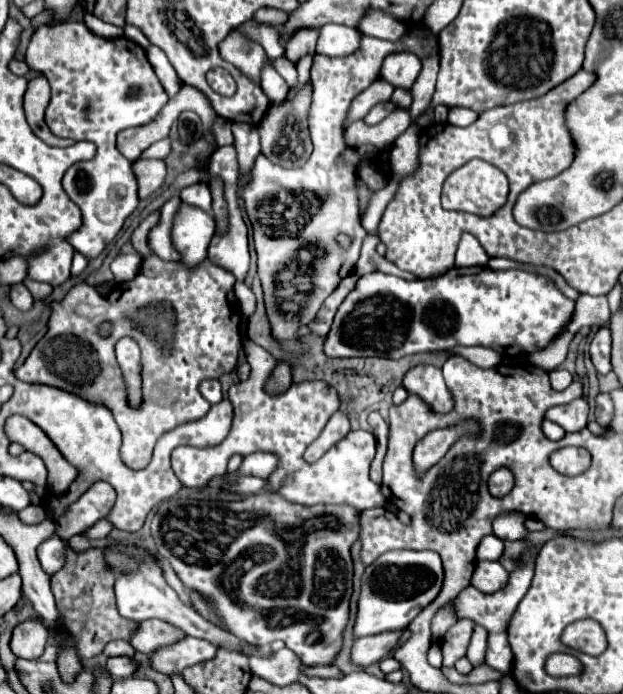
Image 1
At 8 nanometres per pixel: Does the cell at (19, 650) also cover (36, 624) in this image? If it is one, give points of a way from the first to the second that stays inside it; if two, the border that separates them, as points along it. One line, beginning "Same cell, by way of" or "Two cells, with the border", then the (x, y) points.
Same cell, by way of (31, 640)

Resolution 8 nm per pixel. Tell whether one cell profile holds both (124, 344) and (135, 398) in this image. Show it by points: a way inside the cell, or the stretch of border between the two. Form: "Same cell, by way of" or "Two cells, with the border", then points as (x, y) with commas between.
Same cell, by way of (126, 372)

